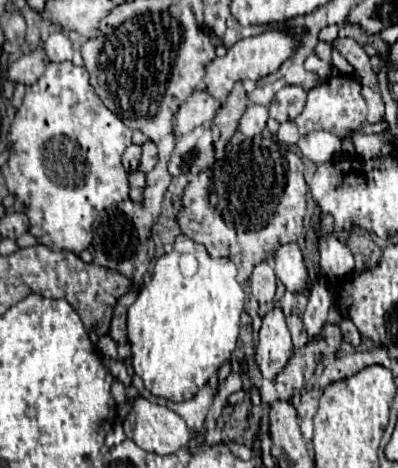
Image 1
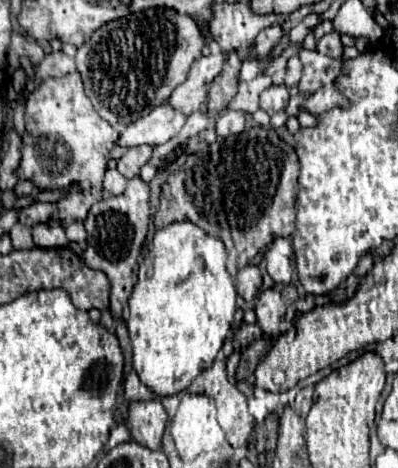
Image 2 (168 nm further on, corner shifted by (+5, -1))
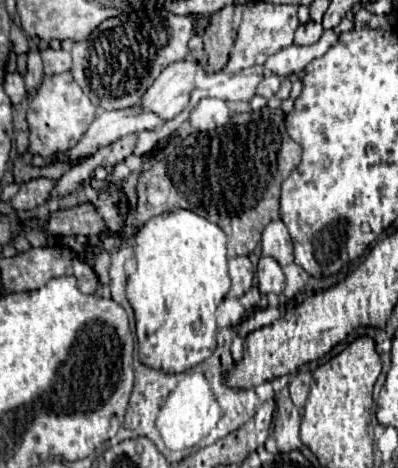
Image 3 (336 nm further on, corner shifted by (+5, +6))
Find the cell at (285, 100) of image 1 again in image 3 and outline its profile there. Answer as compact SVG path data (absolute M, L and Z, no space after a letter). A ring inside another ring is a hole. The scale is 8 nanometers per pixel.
M267 74L267 76L261 80L261 84L259 84L259 88L257 88L257 94L269 100L271 96L277 94L279 86L281 86L281 78L275 76L275 74Z

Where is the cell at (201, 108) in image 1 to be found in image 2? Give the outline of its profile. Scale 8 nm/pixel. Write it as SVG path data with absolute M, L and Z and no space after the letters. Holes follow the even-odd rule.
M159 105L151 115L129 123L121 133L115 145L121 147L137 147L137 145L159 145L175 137L185 125L185 115L175 111L169 105Z

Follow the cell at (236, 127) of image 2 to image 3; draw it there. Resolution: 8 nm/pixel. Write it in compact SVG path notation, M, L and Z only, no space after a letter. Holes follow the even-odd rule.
M205 98L191 112L189 120L197 130L215 130L215 128L225 126L231 120L231 114L229 114L229 108L223 100Z

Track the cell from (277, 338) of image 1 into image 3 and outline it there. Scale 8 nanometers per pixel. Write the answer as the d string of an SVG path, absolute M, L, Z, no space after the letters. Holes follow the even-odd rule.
M261 256L257 266L257 288L263 296L281 294L285 290L285 276L273 258Z

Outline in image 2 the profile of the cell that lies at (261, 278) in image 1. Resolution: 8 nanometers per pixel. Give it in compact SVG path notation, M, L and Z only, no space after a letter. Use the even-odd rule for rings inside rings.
M247 265L247 267L241 267L239 273L235 275L235 289L237 293L247 301L251 303L261 287L263 279L261 279L261 273L255 265Z

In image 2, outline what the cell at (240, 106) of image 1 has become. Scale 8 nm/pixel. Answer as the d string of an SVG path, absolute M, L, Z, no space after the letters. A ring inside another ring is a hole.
M235 51L225 53L225 65L223 71L215 77L215 83L211 83L211 91L207 95L207 109L209 113L221 113L227 103L233 99L237 93L237 79L239 79L239 69L241 69L241 59L235 55Z

